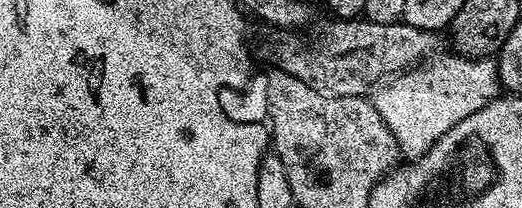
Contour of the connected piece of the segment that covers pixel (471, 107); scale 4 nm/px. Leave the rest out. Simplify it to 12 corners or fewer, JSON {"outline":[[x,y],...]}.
{"outline":[[493,58],[424,63],[371,96],[407,160],[501,94]]}

